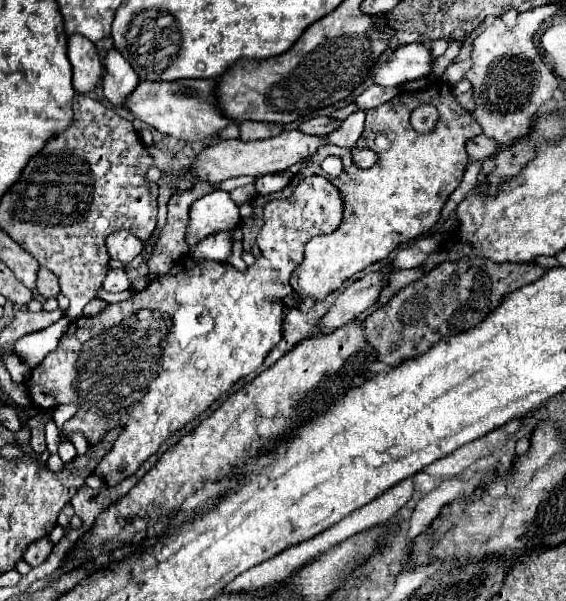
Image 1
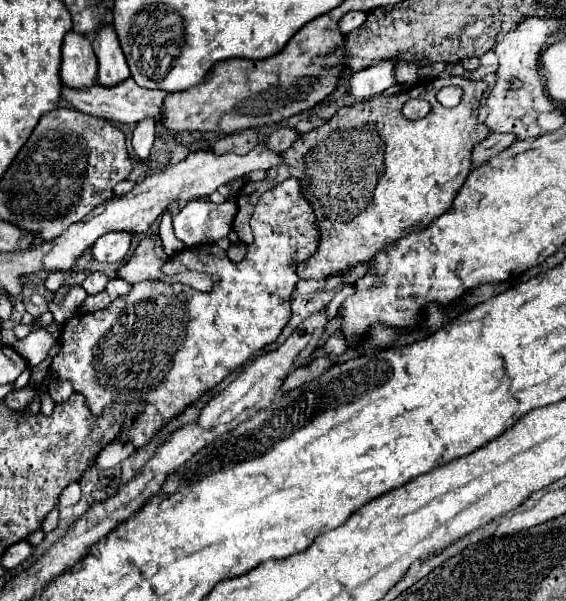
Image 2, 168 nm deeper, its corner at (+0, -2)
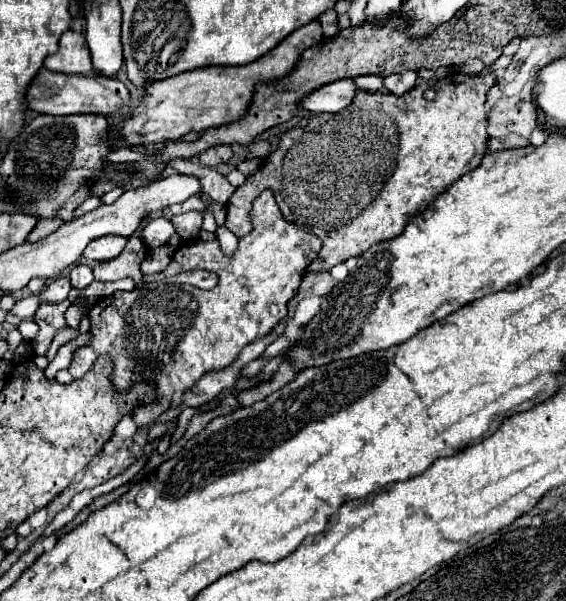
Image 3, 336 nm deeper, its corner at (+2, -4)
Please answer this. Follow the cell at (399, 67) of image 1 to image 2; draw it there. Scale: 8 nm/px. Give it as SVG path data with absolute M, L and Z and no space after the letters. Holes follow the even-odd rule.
M384 60L382 64L374 64L366 70L356 72L348 82L348 94L352 100L360 102L366 98L372 98L376 94L382 94L390 86L394 86L394 62Z

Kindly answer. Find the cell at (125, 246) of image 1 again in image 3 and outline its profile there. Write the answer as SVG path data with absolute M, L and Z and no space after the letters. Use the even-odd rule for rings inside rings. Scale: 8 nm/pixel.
M108 236L108 238L96 238L92 240L86 250L84 250L84 256L88 260L98 260L98 262L108 262L116 256L120 256L120 252L124 250L126 246L126 238L120 238L120 236Z

